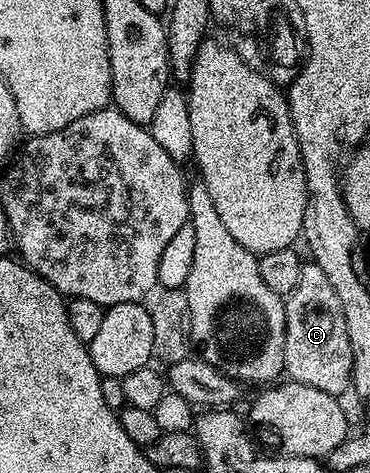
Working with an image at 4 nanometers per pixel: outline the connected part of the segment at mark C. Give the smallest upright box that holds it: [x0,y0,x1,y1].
[284,260,354,396]

